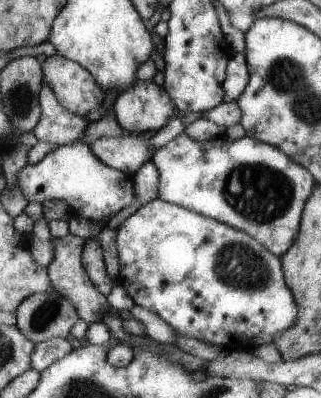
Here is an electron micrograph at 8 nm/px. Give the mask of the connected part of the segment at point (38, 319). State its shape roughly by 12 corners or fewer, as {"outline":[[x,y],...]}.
{"outline":[[55,290],[16,307],[17,329],[34,344],[65,338],[79,321]]}

